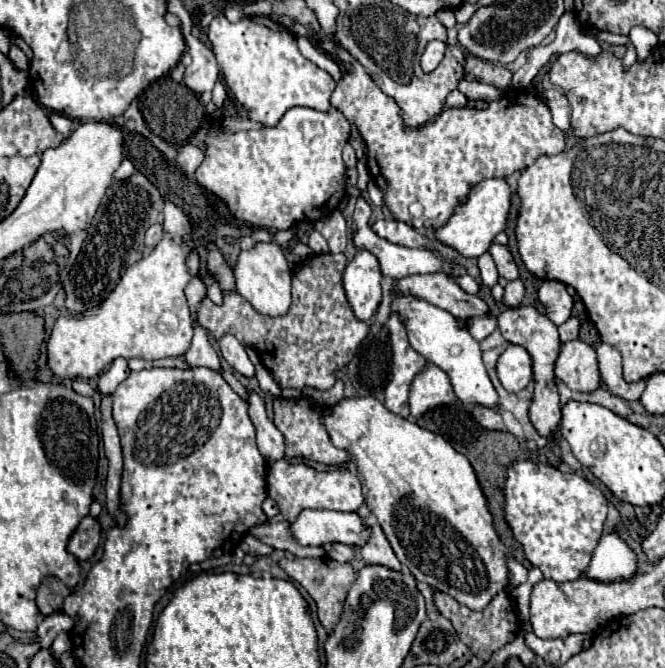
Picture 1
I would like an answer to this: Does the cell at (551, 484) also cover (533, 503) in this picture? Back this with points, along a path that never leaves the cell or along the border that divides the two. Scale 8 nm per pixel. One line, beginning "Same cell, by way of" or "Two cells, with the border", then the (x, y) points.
Same cell, by way of (531, 483)

